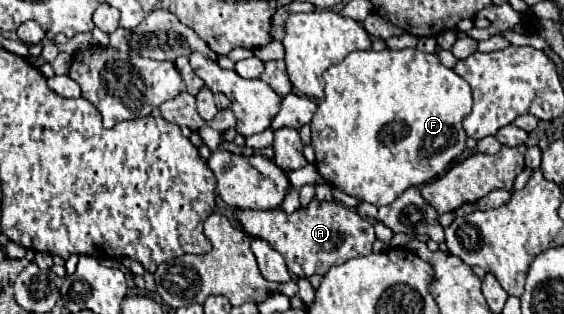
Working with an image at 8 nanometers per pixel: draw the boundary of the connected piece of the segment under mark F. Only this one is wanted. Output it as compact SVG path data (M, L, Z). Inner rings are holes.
M416 48L398 52L350 52L340 64L324 72L324 82L326 96L310 122L316 170L330 186L348 196L386 206L406 188L422 186L444 176L448 166L466 150L462 120L472 112L472 88L452 68L446 68L436 54L426 54Z

